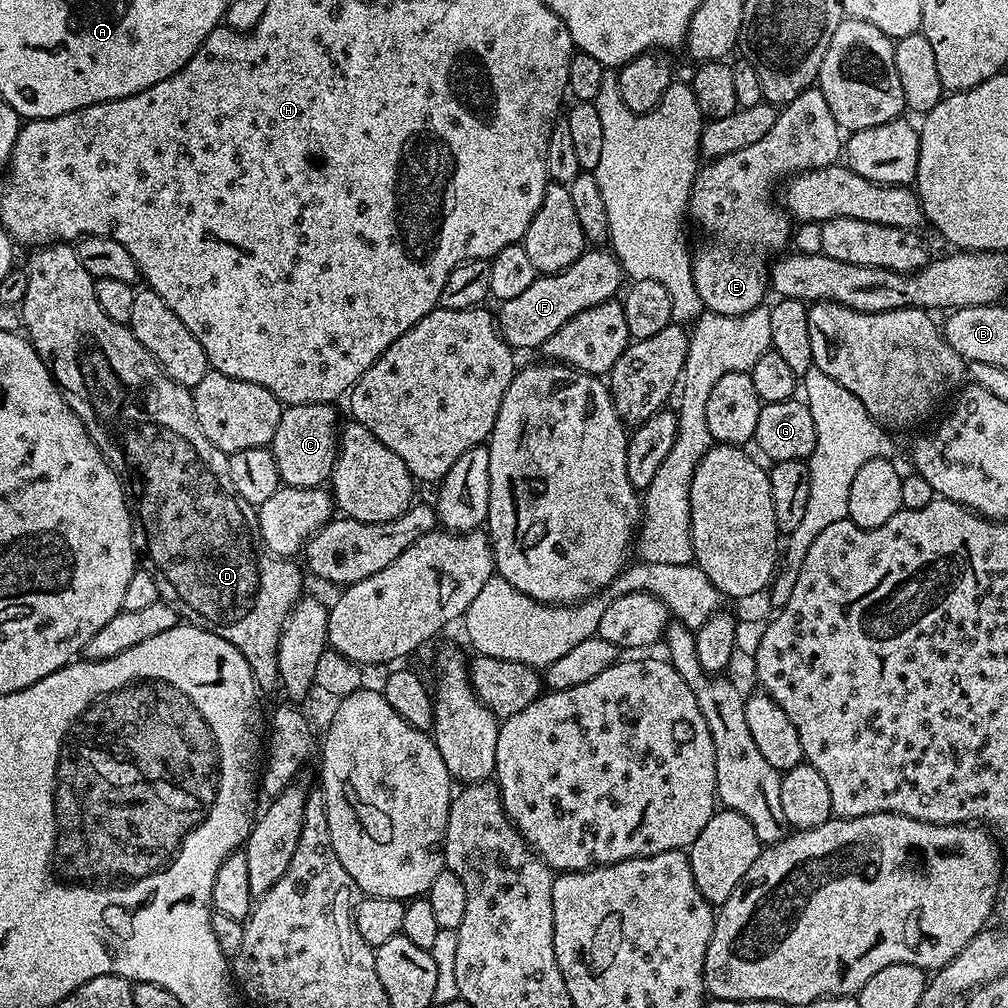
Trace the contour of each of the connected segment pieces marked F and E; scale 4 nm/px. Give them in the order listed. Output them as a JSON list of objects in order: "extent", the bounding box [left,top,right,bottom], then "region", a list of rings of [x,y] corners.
[{"extent":[498,250,625,350],"region":[[[586,250],[566,270],[537,275],[536,280],[530,282],[530,287],[518,294],[518,298],[503,301],[499,305],[500,312],[498,311],[500,336],[513,350],[539,349],[546,338],[550,338],[554,330],[566,326],[566,322],[570,322],[574,314],[582,314],[582,310],[590,306],[598,306],[613,299],[621,291],[625,280],[624,269],[611,251]]]},{"extent":[687,86,842,315],"region":[[[813,86],[777,111],[774,126],[760,141],[746,146],[746,150],[708,160],[697,171],[687,215],[704,231],[704,241],[692,252],[692,269],[698,298],[702,298],[707,311],[746,315],[765,303],[770,261],[789,247],[794,231],[792,217],[772,201],[772,191],[779,180],[787,181],[797,172],[837,163],[842,156],[840,135],[842,129],[830,114],[822,90]]]}]

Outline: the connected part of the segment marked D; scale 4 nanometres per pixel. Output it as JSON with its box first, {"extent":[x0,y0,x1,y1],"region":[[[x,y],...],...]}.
{"extent":[19,242,304,690],"region":[[[52,242],[47,246],[40,246],[35,249],[36,252],[32,257],[29,258],[28,264],[26,264],[26,271],[28,274],[28,285],[26,286],[26,294],[23,300],[23,303],[19,305],[20,315],[22,317],[22,328],[28,337],[28,341],[34,346],[34,350],[42,358],[42,362],[46,367],[52,372],[52,377],[56,380],[56,384],[60,387],[60,391],[64,393],[66,402],[74,410],[74,414],[78,414],[78,418],[86,426],[86,430],[90,434],[90,438],[98,446],[98,450],[102,455],[104,455],[105,460],[107,460],[108,465],[115,470],[116,475],[120,477],[121,481],[126,482],[126,495],[130,505],[130,511],[132,514],[132,544],[136,547],[137,553],[142,554],[142,564],[147,571],[152,573],[154,582],[158,586],[160,591],[160,599],[164,603],[169,604],[175,612],[179,612],[181,617],[187,623],[195,624],[197,628],[206,630],[210,634],[218,634],[218,638],[226,638],[226,642],[233,644],[237,650],[242,654],[242,658],[246,658],[246,662],[250,666],[250,670],[254,674],[256,679],[257,689],[264,690],[264,688],[276,688],[280,675],[278,674],[278,644],[280,642],[280,635],[282,634],[282,626],[286,622],[286,618],[290,614],[290,610],[295,606],[297,600],[301,599],[302,591],[300,592],[300,587],[303,586],[304,580],[300,577],[300,568],[288,558],[281,558],[279,556],[273,556],[271,552],[265,550],[260,543],[260,533],[256,526],[256,513],[257,509],[250,502],[246,502],[246,498],[242,498],[238,494],[238,490],[234,490],[234,482],[230,482],[230,466],[228,465],[229,453],[218,450],[218,446],[214,446],[214,442],[210,442],[210,438],[206,438],[206,434],[202,434],[202,430],[198,426],[198,418],[196,417],[196,411],[194,410],[194,402],[192,401],[192,393],[189,389],[184,388],[181,384],[176,384],[172,379],[168,377],[167,374],[160,368],[160,363],[155,360],[150,353],[142,346],[142,342],[138,342],[138,338],[134,338],[132,329],[126,324],[119,324],[114,322],[114,318],[106,318],[106,314],[102,310],[102,306],[98,306],[98,294],[96,293],[96,281],[93,280],[92,275],[87,272],[82,266],[82,262],[78,262],[78,254],[76,253],[75,247],[68,242]]]}

